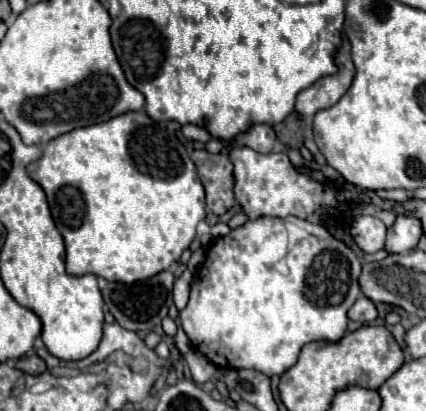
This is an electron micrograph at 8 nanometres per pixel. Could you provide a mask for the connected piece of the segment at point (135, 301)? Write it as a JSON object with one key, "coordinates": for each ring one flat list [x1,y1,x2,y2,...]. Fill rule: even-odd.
{"coordinates":[[161,271,145,281,133,283,133,285,125,285,125,283,109,283,101,293,103,293,103,301,109,309,109,313,115,317,115,321,135,333,149,333,155,327,161,325,161,321,165,319,169,305,173,303,173,273,171,271]]}

